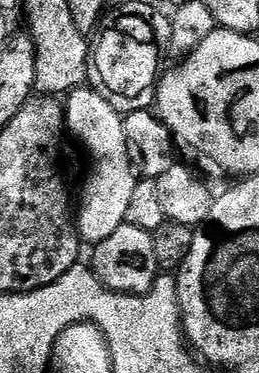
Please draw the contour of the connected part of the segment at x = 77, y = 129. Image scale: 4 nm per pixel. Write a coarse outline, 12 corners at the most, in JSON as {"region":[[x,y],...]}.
{"region":[[86,85],[63,106],[93,158],[75,222],[107,241],[139,175],[122,112]]}

